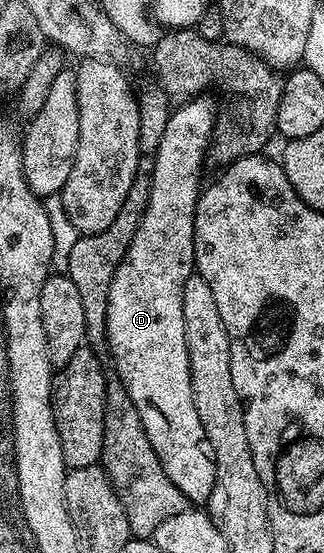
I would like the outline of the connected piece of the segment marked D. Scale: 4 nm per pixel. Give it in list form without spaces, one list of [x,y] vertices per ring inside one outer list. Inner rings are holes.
[[[207,93],[197,95],[194,99],[180,102],[172,110],[165,125],[165,133],[161,133],[161,145],[157,145],[157,153],[153,156],[155,164],[151,174],[151,192],[143,220],[139,222],[137,233],[115,271],[105,308],[107,343],[111,346],[111,359],[115,362],[114,374],[125,385],[133,405],[137,405],[141,425],[145,425],[145,433],[149,437],[149,445],[153,445],[165,473],[191,505],[206,504],[211,498],[217,477],[211,442],[205,437],[201,417],[197,417],[197,405],[193,405],[189,349],[185,341],[183,316],[185,281],[189,281],[195,271],[195,204],[201,194],[203,162],[208,162],[217,122],[217,103],[215,107],[211,97]]]

